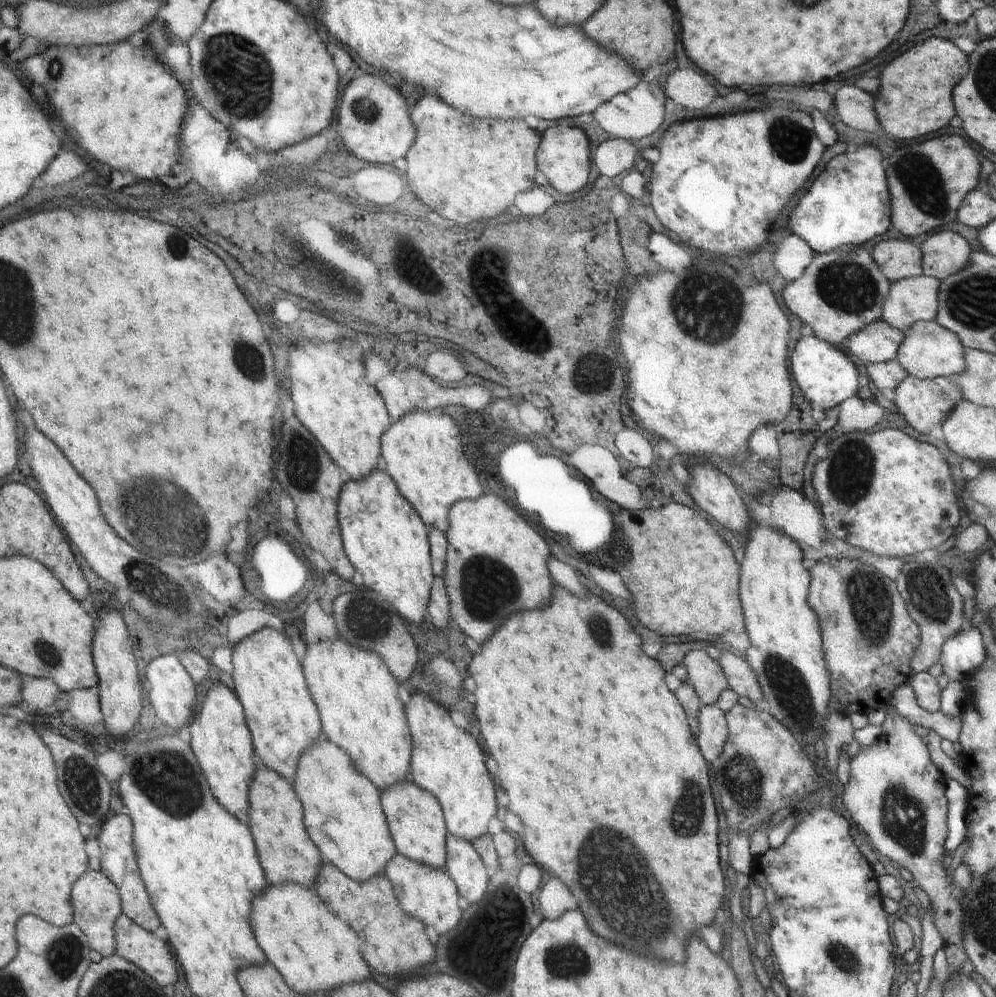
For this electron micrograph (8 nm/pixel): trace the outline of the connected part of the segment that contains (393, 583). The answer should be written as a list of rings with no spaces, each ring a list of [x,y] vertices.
[[[382,465],[366,479],[345,479],[345,483],[341,528],[341,534],[346,534],[345,553],[350,554],[350,562],[358,566],[368,588],[379,592],[406,620],[420,624],[435,577],[428,526]]]

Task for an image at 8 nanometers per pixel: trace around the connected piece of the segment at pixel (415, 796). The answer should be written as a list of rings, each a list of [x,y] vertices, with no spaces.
[[[412,780],[397,782],[388,789],[382,789],[381,797],[397,852],[403,857],[444,869],[448,860],[446,848],[449,829],[438,799]]]

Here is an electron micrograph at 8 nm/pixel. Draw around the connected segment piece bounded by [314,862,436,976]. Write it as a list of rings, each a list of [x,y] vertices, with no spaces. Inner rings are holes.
[[[326,862],[326,866],[322,866],[322,878],[314,882],[314,890],[322,894],[322,902],[326,902],[334,914],[342,914],[342,918],[362,934],[362,950],[366,950],[366,962],[370,962],[372,970],[386,976],[408,974],[424,968],[436,958],[436,950],[426,936],[424,923],[404,912],[393,883],[385,873],[374,878],[374,882],[354,882],[336,866]],[[348,896],[354,896],[356,900],[352,902]]]

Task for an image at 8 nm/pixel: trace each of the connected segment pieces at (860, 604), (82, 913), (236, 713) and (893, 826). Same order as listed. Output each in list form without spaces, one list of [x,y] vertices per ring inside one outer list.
[[[824,557],[812,564],[810,574],[813,582],[809,605],[820,620],[826,664],[832,674],[832,710],[847,717],[854,712],[866,715],[871,710],[886,711],[891,706],[892,692],[900,684],[908,683],[908,676],[912,674],[910,665],[921,644],[920,627],[910,616],[897,583],[888,577],[880,577],[876,567],[868,561],[849,562],[844,558]]]
[[[90,870],[81,878],[73,890],[73,903],[76,910],[76,921],[86,931],[94,950],[104,957],[117,954],[117,922],[124,914],[124,899],[121,887],[117,885],[103,870]]]
[[[213,677],[191,724],[190,743],[206,773],[214,798],[233,815],[247,817],[250,786],[256,776],[252,762],[252,750],[255,748],[252,748],[253,738],[250,738],[247,718],[244,718],[245,712],[242,712],[238,699],[232,690],[228,690],[226,685]]]
[[[904,717],[894,719],[894,734],[881,737],[871,747],[860,747],[858,754],[850,761],[850,780],[845,784],[841,798],[841,808],[855,822],[858,830],[863,833],[868,843],[880,854],[888,856],[890,860],[904,866],[909,870],[915,884],[922,888],[933,907],[933,923],[944,940],[947,964],[950,977],[947,981],[953,981],[956,975],[964,973],[964,954],[962,954],[965,941],[965,924],[962,908],[963,894],[960,892],[944,892],[952,886],[952,877],[942,866],[944,858],[944,843],[948,834],[946,830],[946,778],[940,772],[938,780],[938,768],[932,762],[931,754],[925,742],[920,736],[916,736],[910,730],[910,724]]]

